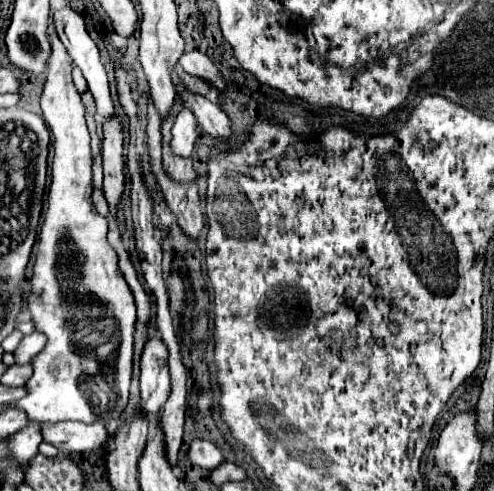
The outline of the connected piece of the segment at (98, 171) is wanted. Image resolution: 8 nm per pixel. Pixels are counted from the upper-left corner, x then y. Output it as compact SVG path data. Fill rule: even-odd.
M102 150L95 158L92 166L92 181L93 190L102 189L103 173L102 173Z

